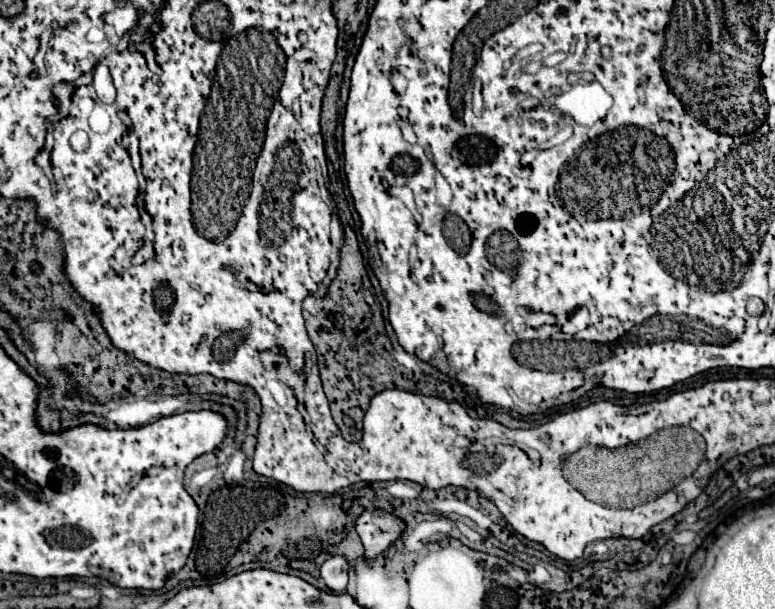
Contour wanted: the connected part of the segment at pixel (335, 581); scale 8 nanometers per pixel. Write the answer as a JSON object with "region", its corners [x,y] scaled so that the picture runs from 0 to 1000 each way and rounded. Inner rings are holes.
{"region":[[[440,911],[425,915],[414,928],[414,947],[422,957],[422,964],[430,974],[443,974],[448,964],[448,941],[450,941],[450,921]]]}

